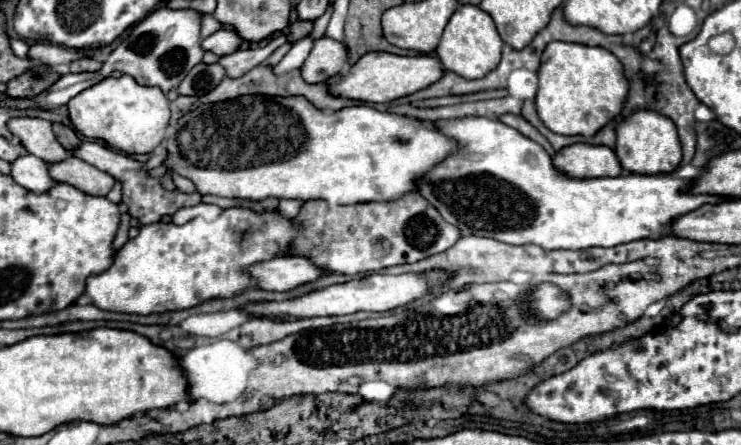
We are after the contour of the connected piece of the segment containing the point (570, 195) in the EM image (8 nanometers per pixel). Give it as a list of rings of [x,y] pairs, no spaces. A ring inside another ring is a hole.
[[[460,118],[434,122],[446,136],[454,138],[462,150],[438,164],[430,174],[420,180],[420,194],[442,214],[442,218],[462,230],[462,236],[488,236],[506,244],[536,244],[546,250],[568,248],[610,248],[634,240],[658,240],[664,238],[676,218],[704,206],[720,204],[724,196],[694,194],[690,192],[694,180],[674,176],[618,176],[618,178],[588,178],[576,180],[558,174],[552,166],[548,152],[522,136],[518,130],[488,118]]]

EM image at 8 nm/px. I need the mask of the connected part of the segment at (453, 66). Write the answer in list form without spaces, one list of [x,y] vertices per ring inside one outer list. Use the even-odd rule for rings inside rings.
[[[468,4],[468,6],[460,6],[450,18],[448,26],[444,28],[442,40],[436,48],[436,56],[442,62],[444,70],[450,70],[466,80],[474,80],[474,78],[484,78],[490,70],[498,66],[502,44],[504,42],[500,40],[490,14],[486,14],[478,6]]]

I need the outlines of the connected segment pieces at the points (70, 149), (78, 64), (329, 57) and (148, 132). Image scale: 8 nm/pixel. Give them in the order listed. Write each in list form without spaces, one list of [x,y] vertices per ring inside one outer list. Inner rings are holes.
[[[54,124],[54,134],[56,134],[58,142],[64,146],[64,150],[68,154],[74,154],[74,150],[82,144],[82,140],[78,138],[78,134],[72,128],[64,126],[64,124]]]
[[[80,58],[70,64],[70,72],[98,72],[100,68],[102,68],[102,62],[92,58]]]
[[[328,36],[314,42],[306,62],[300,68],[300,76],[308,84],[326,82],[330,76],[336,76],[348,60],[348,52],[342,42],[336,42]]]
[[[110,76],[74,96],[68,102],[68,116],[76,132],[86,138],[104,140],[108,146],[126,154],[150,154],[164,140],[170,108],[166,96],[156,86],[140,86],[130,76]]]

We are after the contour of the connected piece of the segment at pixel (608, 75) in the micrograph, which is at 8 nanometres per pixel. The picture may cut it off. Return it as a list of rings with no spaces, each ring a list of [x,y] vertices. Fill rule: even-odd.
[[[550,42],[550,46],[546,46],[538,80],[534,100],[538,116],[552,132],[564,136],[594,136],[622,112],[630,90],[624,66],[614,54],[604,48],[578,46],[572,42]]]

